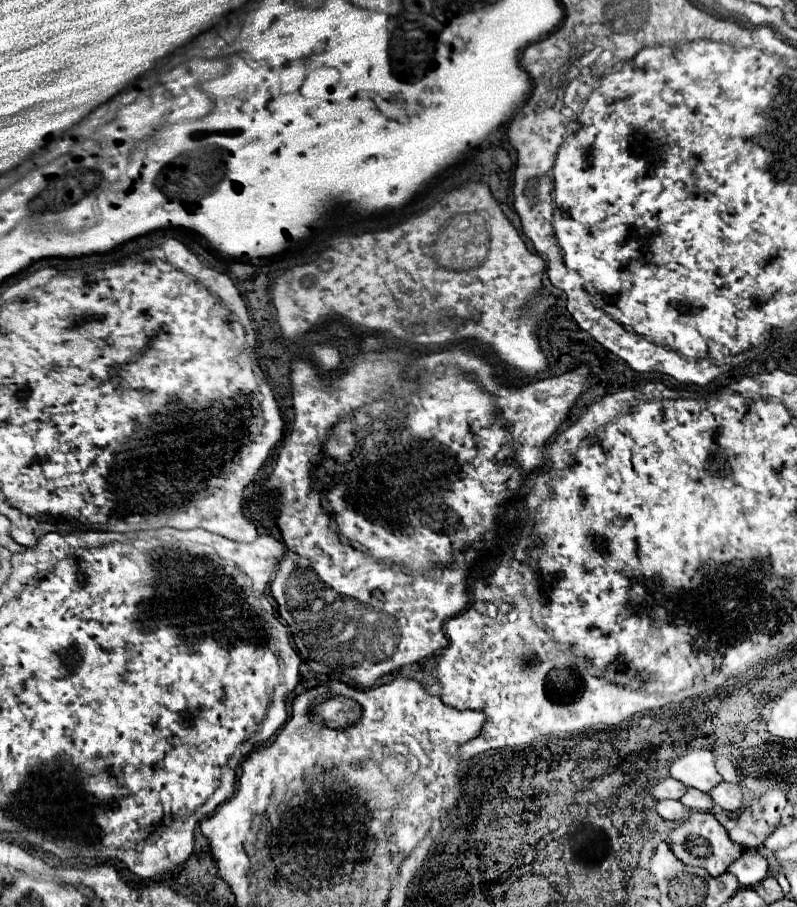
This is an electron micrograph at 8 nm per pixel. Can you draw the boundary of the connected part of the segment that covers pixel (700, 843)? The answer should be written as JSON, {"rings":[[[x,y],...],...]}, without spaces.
{"rings":[[[690,812],[688,818],[670,832],[670,850],[684,864],[706,868],[710,876],[722,876],[728,866],[740,858],[744,846],[732,842],[724,826],[710,812]]]}

